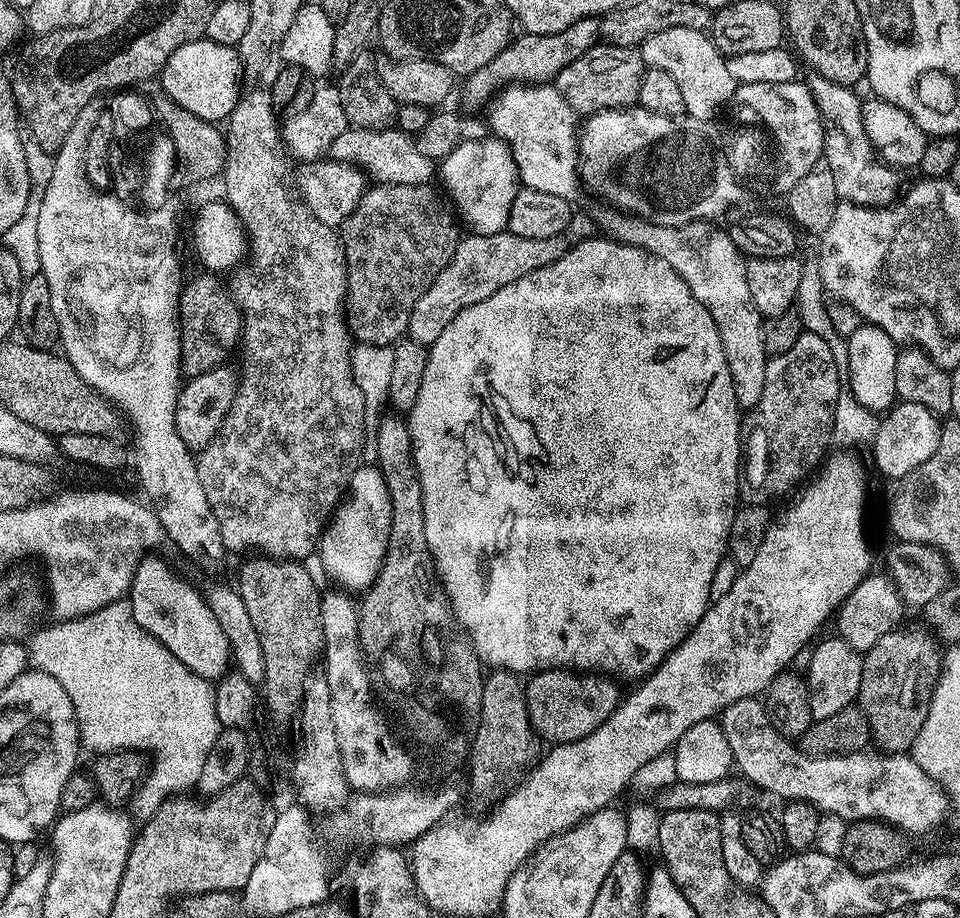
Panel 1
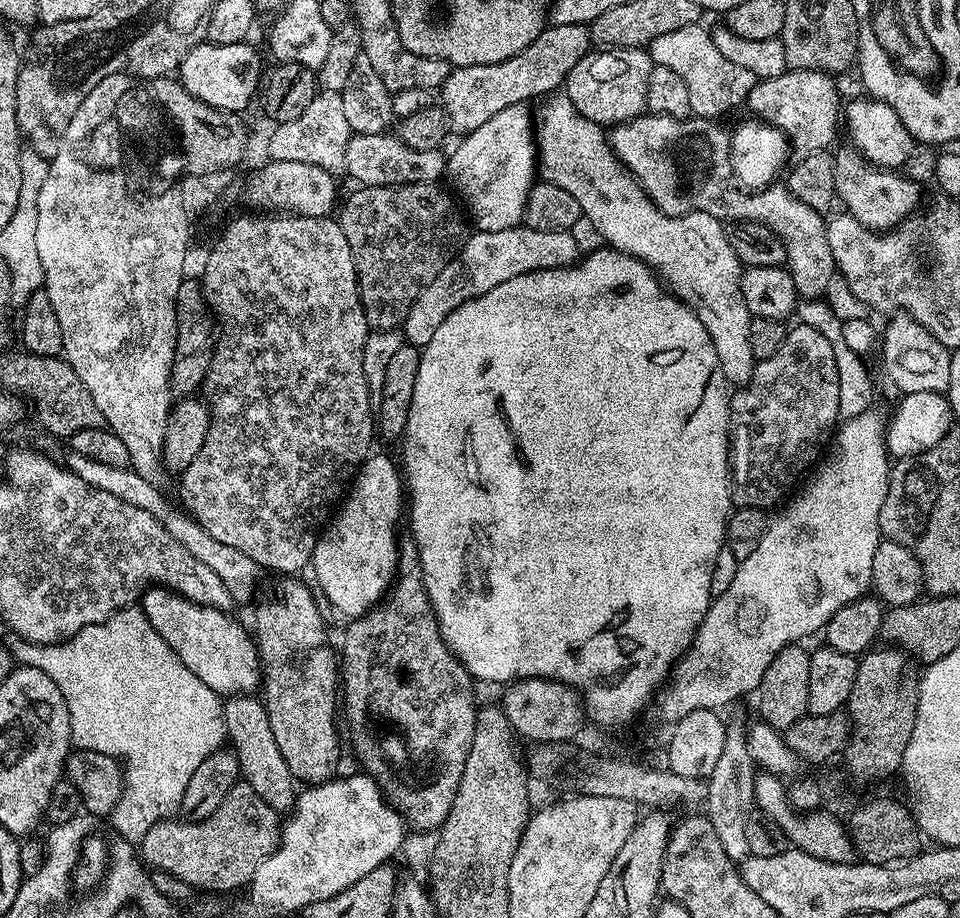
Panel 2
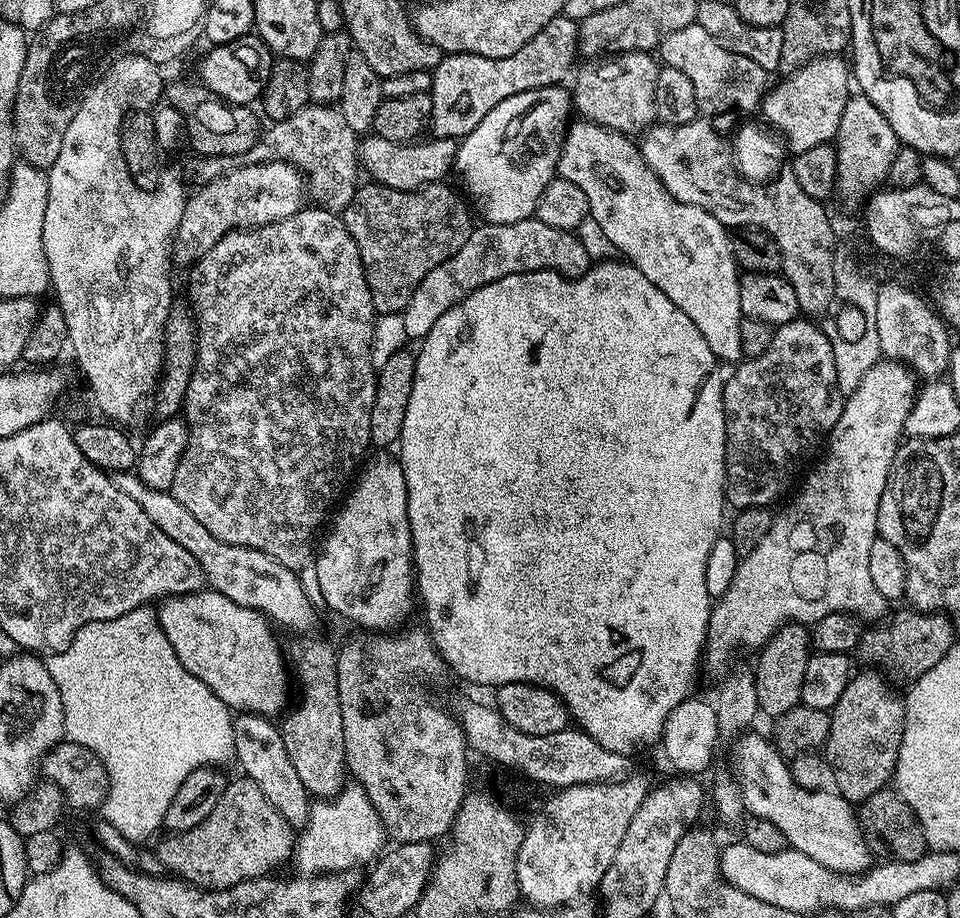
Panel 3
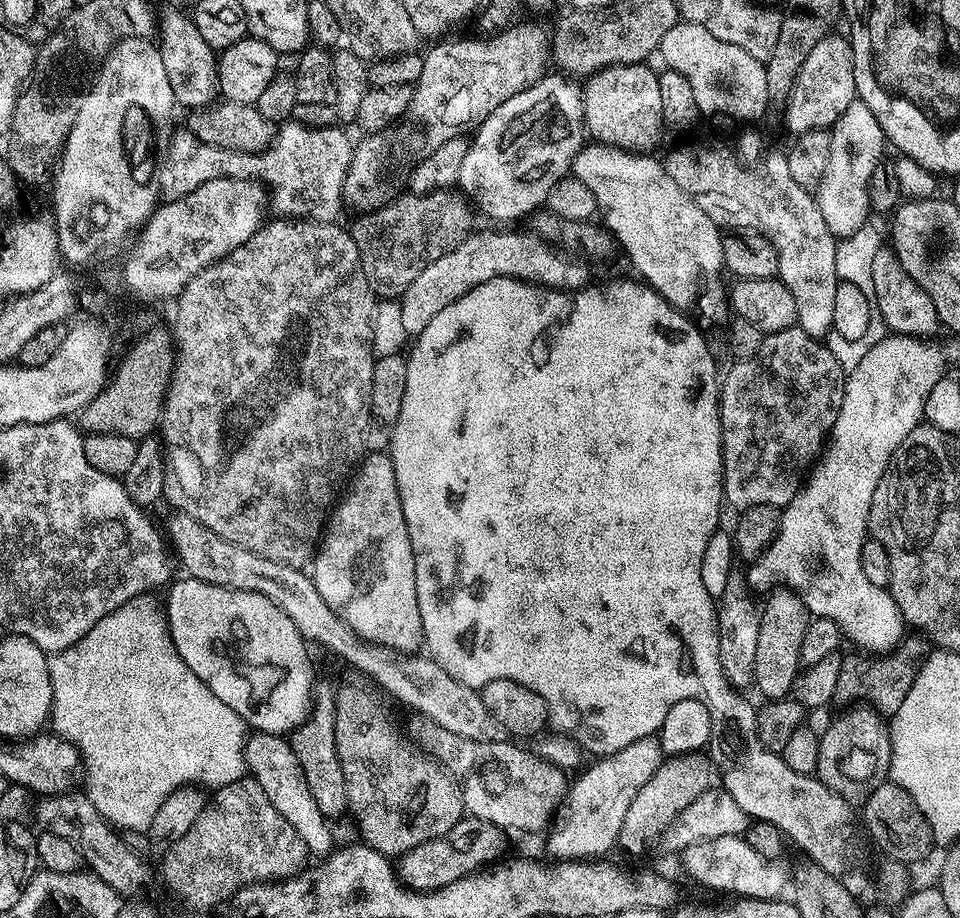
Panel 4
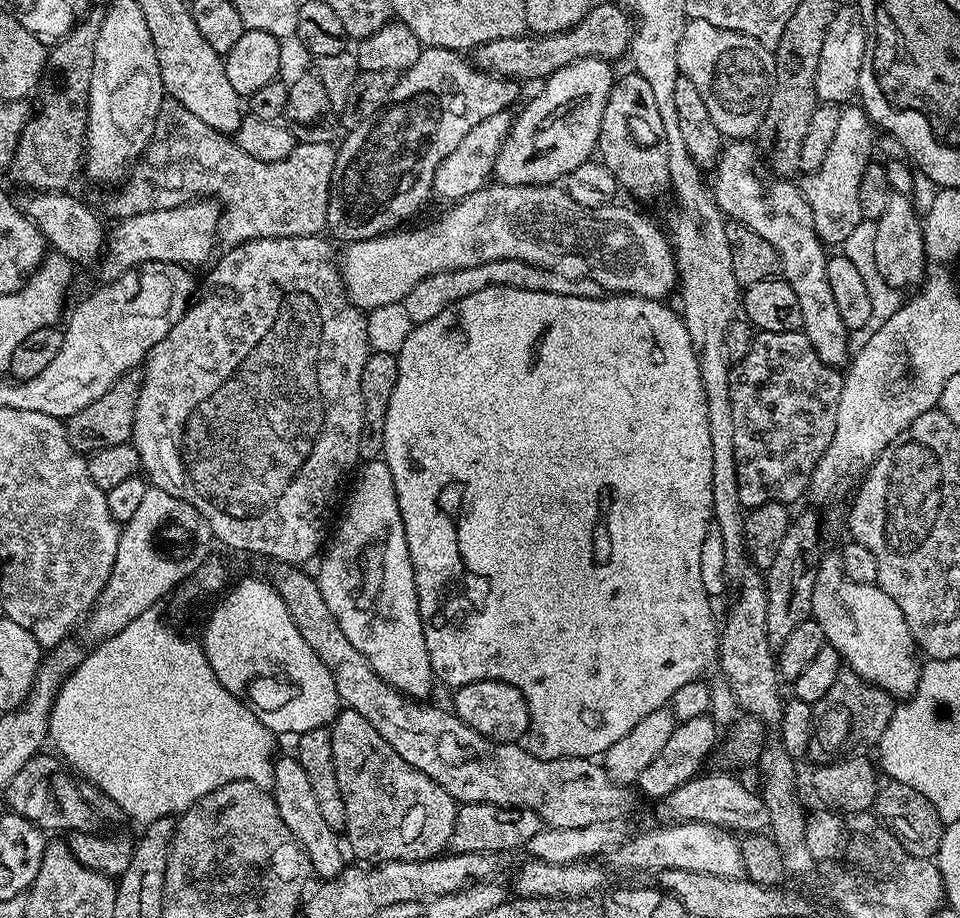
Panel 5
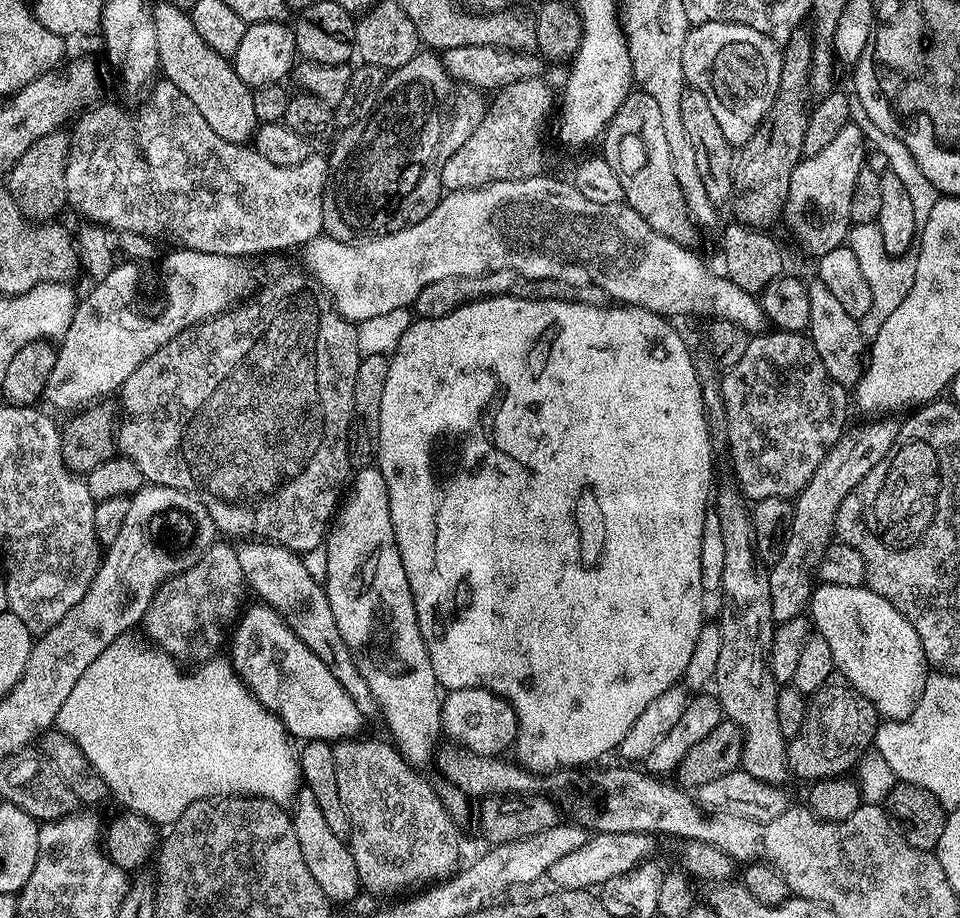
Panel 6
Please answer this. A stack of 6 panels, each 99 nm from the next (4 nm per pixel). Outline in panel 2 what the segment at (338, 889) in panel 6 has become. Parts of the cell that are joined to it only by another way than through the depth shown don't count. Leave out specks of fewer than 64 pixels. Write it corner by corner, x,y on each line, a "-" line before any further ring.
237,694
227,697
223,706
224,731
231,748
236,751
243,783
254,786
254,794
277,814
287,813
296,803
298,788
295,788
290,766
286,766
286,758
282,758
278,751
278,742
274,742
274,730
270,730
270,718
266,718
263,699
252,694

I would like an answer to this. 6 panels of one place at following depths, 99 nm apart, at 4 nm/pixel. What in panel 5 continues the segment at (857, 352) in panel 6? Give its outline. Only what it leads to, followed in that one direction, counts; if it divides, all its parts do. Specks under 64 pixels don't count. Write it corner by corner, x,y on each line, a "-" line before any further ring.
748,140
729,143
721,151
720,159
710,172
712,198
729,221
744,224
754,230
754,234
762,234
762,238
774,246
780,255
779,271
798,298
802,331
806,338
810,338
814,354
831,368
843,369
850,360
850,333
838,314
838,306
834,306
834,294
826,278
829,258
826,245
812,228
803,191
797,185
795,188
791,179
759,180
756,177
756,152
757,145

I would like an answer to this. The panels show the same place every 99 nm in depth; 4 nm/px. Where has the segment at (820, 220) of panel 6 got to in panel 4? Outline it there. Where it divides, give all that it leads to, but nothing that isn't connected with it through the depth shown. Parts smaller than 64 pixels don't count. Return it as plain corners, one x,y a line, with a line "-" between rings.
859,98
846,106
842,118
838,118
830,131
830,166
826,166
826,174
814,195
818,210
822,210
822,219
826,221
826,226
830,226
830,234
843,238
869,223
868,183
870,174
874,174
874,170
885,159
886,137
882,126
878,126
878,118
870,114
870,106
863,104

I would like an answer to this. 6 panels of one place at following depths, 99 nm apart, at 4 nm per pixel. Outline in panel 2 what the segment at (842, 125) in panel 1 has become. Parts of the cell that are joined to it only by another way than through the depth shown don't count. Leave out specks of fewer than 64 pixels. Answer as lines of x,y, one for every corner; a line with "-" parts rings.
855,146
847,147
837,147
832,157
836,194
839,203
844,203
843,211
847,215
853,216
867,228
887,230
895,228
901,220
917,211
921,203
921,185
914,183
899,171
877,168
875,164
869,164
859,149

